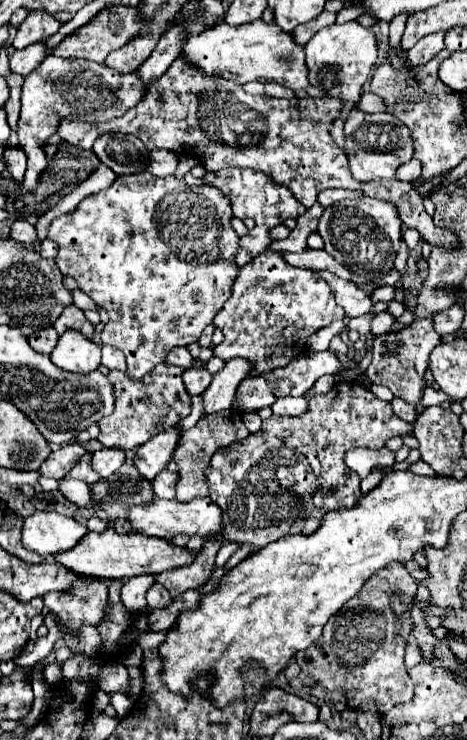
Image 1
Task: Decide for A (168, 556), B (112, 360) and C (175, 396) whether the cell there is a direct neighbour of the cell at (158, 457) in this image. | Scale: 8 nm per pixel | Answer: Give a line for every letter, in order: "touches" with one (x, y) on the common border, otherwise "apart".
A: apart
B: apart
C: touches (156, 434)

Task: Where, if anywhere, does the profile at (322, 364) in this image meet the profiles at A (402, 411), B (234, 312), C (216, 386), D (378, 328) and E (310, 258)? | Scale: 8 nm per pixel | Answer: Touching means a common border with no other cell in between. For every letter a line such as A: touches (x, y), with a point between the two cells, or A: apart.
A: apart
B: touches (280, 366)
C: touches (239, 386)
D: apart
E: apart

